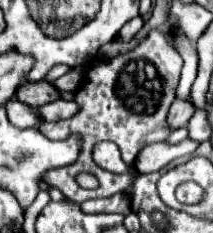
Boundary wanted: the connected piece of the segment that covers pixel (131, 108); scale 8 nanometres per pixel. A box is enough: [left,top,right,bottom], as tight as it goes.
[39,30,183,204]

